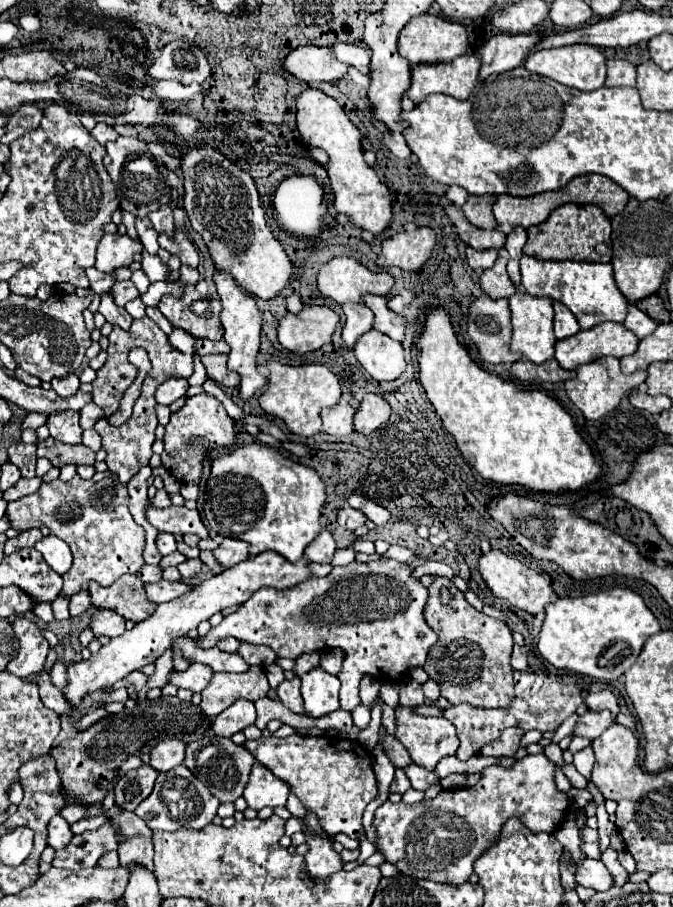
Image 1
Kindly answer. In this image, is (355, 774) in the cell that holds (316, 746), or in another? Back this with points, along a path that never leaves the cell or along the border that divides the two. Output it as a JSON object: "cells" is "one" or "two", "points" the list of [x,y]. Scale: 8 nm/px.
{"cells":"one","points":[[335,758]]}

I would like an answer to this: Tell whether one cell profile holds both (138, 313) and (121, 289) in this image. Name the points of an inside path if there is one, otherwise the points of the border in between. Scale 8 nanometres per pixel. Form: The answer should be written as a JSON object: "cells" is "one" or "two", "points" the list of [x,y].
{"cells":"two","points":[[125,307],[125,305],[129,303],[129,301],[133,301],[133,299],[137,299],[137,297],[140,296]]}

